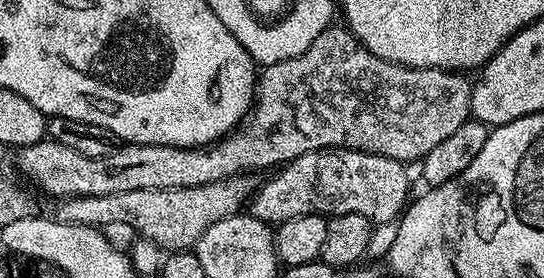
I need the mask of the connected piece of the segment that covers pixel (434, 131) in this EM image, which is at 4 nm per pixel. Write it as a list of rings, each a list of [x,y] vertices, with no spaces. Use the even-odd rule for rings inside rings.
[[[330,26],[310,42],[310,50],[298,58],[263,65],[256,82],[256,95],[247,116],[215,144],[203,148],[175,148],[165,144],[124,144],[106,158],[86,158],[62,142],[45,138],[19,149],[20,168],[45,192],[55,198],[122,194],[125,190],[174,190],[206,186],[231,176],[252,174],[255,168],[273,169],[319,148],[353,148],[401,162],[423,160],[438,142],[450,138],[458,126],[472,115],[470,98],[473,81],[462,72],[443,72],[441,68],[407,68],[370,54],[347,27]]]

